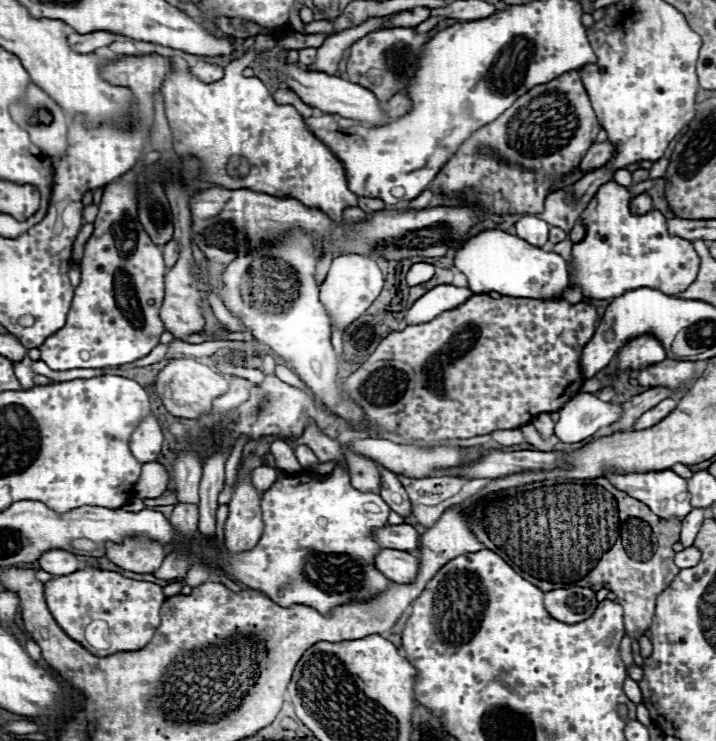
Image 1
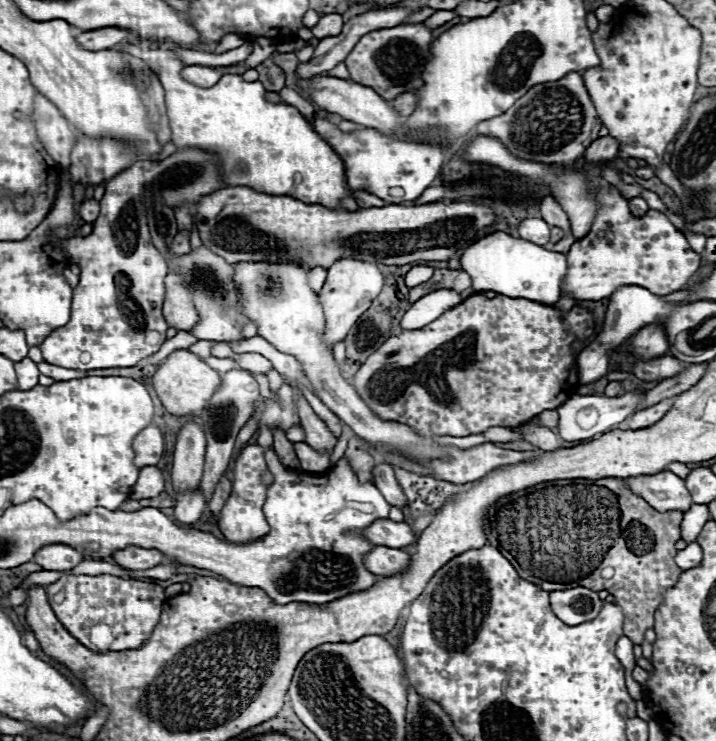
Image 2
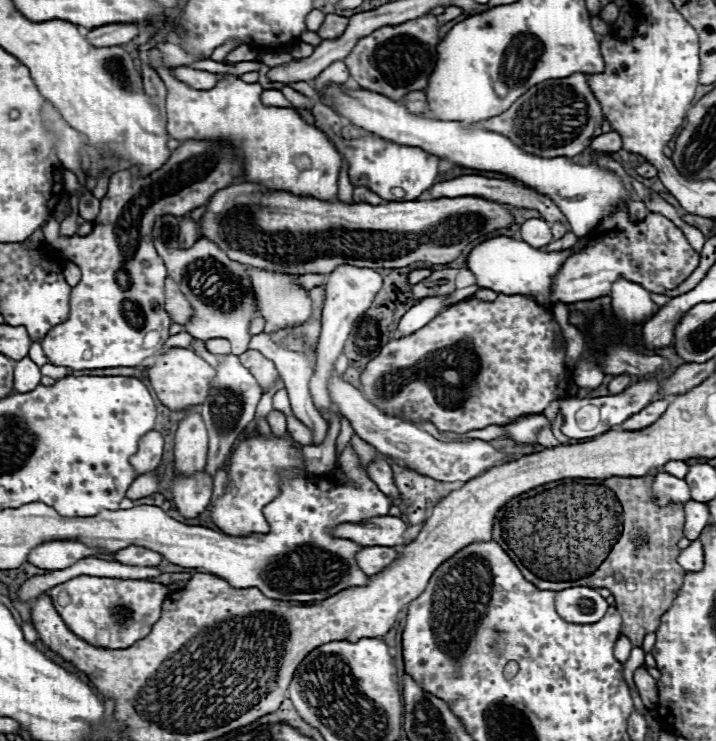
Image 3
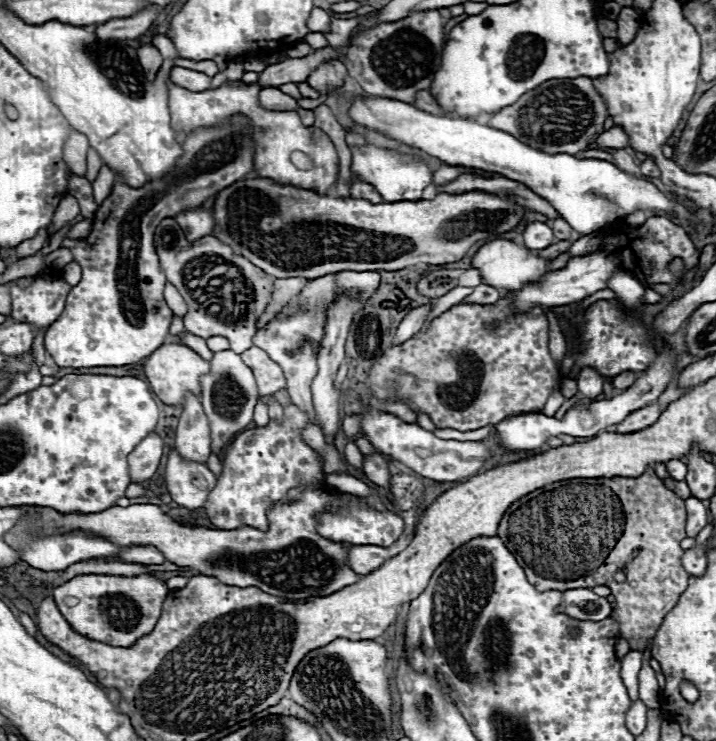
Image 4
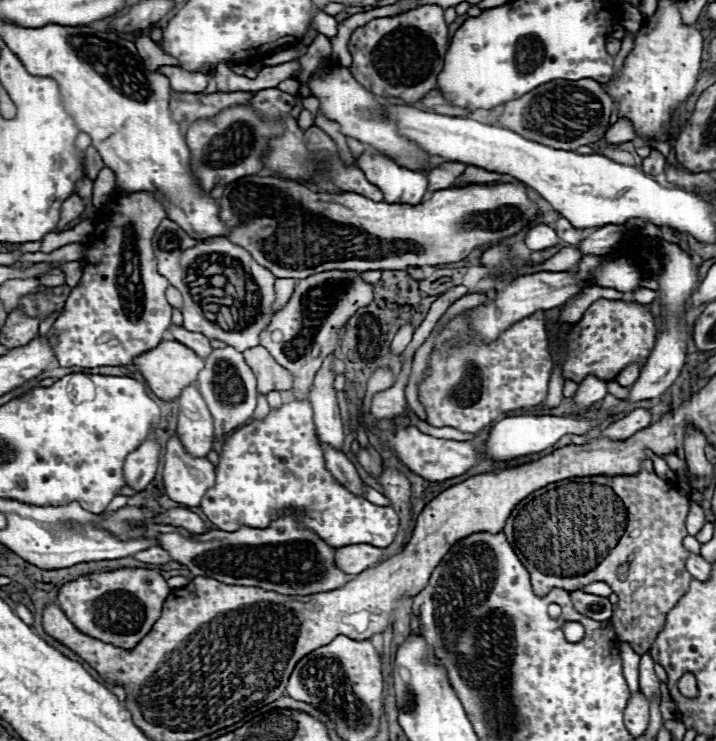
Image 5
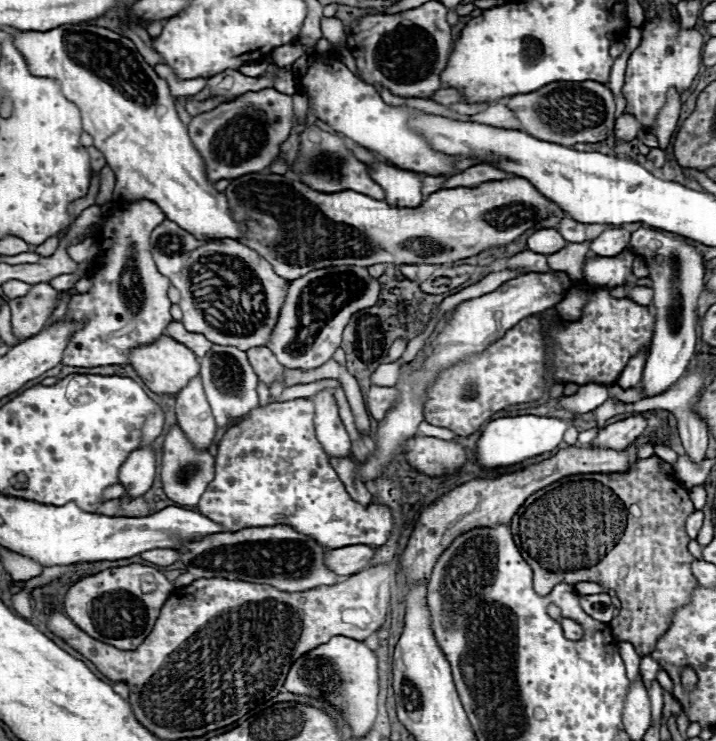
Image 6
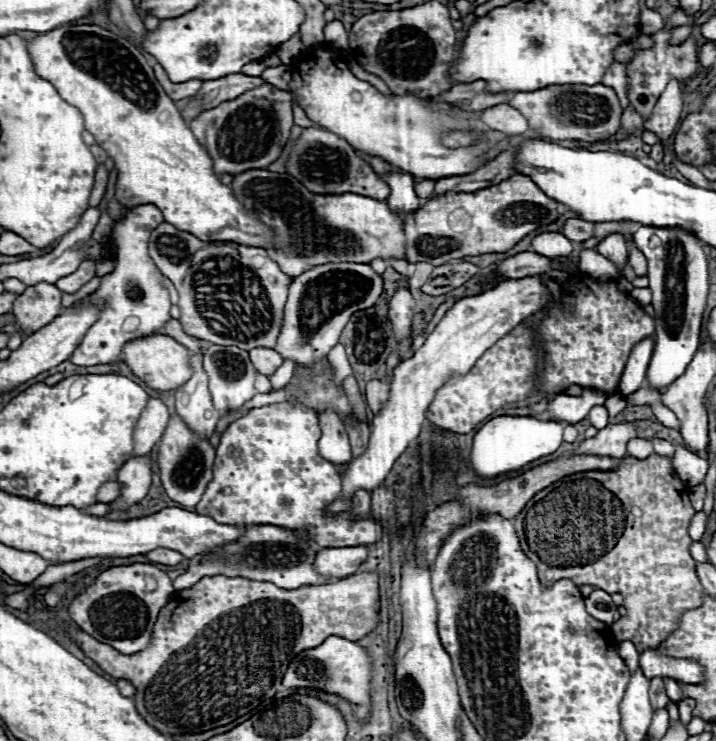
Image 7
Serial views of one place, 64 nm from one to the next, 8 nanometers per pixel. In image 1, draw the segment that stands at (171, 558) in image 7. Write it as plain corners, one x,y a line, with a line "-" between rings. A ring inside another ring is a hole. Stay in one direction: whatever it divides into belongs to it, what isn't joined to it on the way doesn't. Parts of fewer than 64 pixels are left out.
126,538
122,544
108,542
106,556
124,570
150,574
162,564
162,560
166,558
166,550
158,542
146,538

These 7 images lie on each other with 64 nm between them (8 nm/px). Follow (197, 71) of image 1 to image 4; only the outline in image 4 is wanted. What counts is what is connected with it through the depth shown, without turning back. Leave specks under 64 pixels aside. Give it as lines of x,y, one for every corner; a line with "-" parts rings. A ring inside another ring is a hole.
174,66
170,70
170,80
176,84
176,86
182,86
186,90
192,90
192,92
204,92
210,88
210,80
206,74
202,72
194,72
194,70
188,70
188,68
180,68
180,66

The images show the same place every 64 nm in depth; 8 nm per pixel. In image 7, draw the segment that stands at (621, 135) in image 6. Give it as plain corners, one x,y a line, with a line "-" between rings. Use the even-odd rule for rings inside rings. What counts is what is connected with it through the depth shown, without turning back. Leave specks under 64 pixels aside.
628,104
628,108
624,110
624,114
622,114
622,128
628,132
628,134
632,134
636,128
640,128
642,126
642,116
634,110
634,106
630,106

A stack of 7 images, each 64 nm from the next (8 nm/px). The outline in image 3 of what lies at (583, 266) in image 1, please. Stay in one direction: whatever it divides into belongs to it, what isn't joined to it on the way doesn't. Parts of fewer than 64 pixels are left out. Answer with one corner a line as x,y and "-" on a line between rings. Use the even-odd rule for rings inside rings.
618,208
612,216
602,218
602,222
584,238
584,250
572,254
562,270
554,274
554,286
550,292
550,302
582,302
594,300
610,294
612,282
626,278
630,282
642,284
650,292
662,294
664,290
674,290
680,286
698,266
700,254
688,244
686,236
678,226
674,226
662,214
650,212
642,222
632,222
626,208

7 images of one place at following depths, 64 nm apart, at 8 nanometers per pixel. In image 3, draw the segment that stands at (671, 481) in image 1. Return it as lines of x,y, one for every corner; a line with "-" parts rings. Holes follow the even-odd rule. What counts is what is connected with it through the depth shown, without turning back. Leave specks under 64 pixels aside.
660,472
656,474
654,478
654,496
656,496
656,502
658,504
668,504
668,502
682,502
686,504
690,500
690,490
686,486
684,480
678,480
666,472

